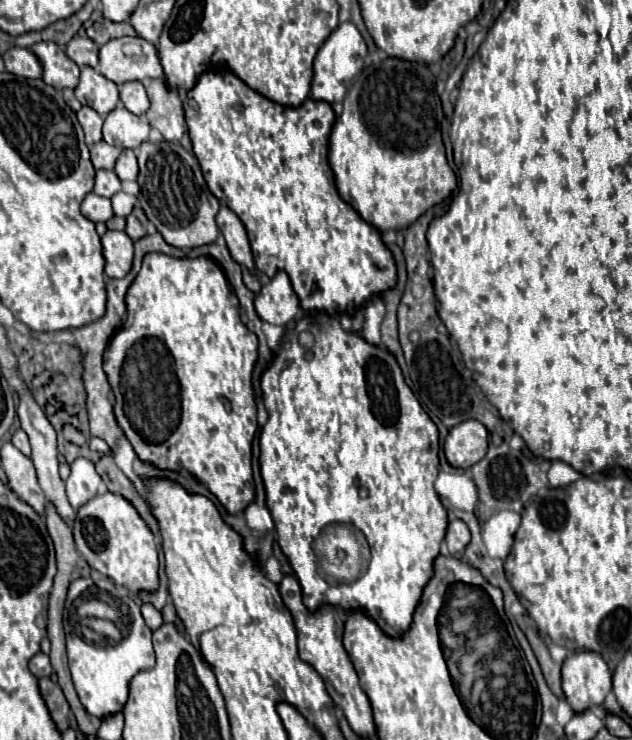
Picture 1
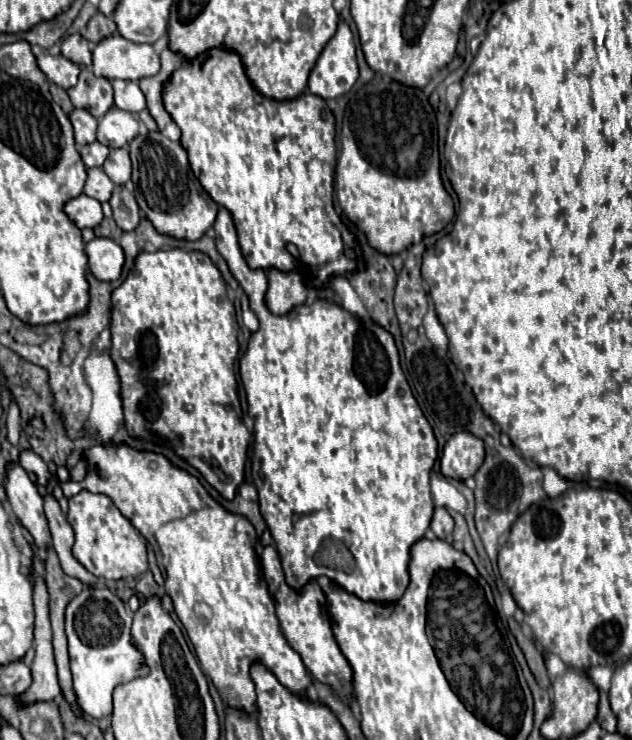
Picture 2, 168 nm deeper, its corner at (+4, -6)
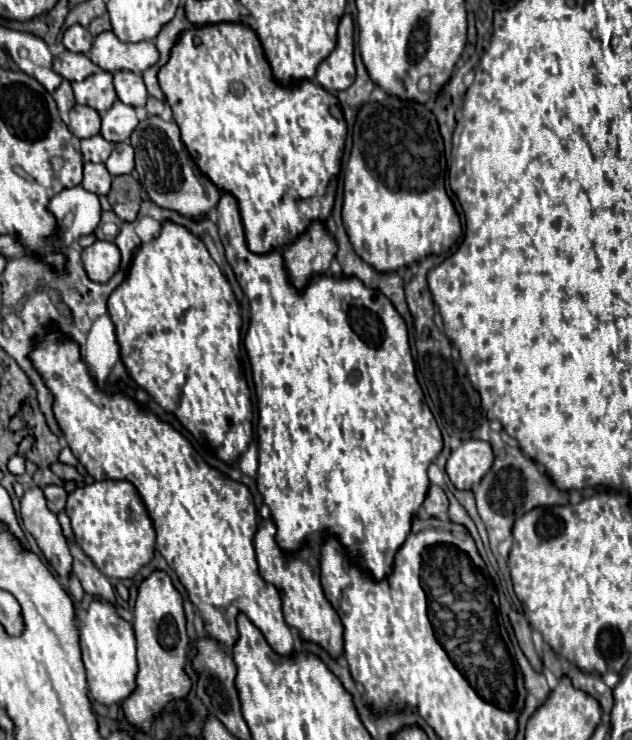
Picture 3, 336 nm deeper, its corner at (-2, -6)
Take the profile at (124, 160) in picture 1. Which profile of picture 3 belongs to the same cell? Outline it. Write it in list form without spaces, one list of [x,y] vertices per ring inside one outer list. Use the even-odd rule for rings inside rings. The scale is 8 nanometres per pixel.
[[[121,142],[115,144],[111,156],[105,162],[107,170],[111,172],[111,176],[123,176],[123,174],[131,174],[135,164],[133,164],[133,148],[129,142]]]

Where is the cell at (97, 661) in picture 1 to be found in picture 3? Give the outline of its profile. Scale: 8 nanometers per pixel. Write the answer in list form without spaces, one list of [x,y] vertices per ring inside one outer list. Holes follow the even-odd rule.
[[[95,598],[89,604],[85,616],[79,620],[79,644],[87,674],[87,688],[93,700],[103,706],[111,706],[125,700],[135,688],[133,680],[137,672],[135,636],[131,624],[117,614],[111,602]],[[109,624],[113,624],[113,628]]]

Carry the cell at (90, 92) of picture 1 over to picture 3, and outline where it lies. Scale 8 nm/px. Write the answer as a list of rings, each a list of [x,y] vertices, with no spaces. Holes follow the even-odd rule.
[[[95,72],[83,82],[73,82],[73,92],[77,104],[85,104],[95,108],[99,114],[107,112],[111,104],[117,100],[117,92],[113,88],[113,76],[109,72]]]

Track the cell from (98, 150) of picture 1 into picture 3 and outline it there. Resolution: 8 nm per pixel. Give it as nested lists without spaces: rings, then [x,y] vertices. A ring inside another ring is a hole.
[[[103,136],[81,140],[81,154],[85,162],[105,162],[111,152],[113,152],[113,144],[103,140]]]

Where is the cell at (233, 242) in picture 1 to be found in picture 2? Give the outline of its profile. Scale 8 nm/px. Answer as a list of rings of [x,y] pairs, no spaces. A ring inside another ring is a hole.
[[[219,208],[217,212],[217,220],[215,220],[215,244],[219,254],[227,260],[227,266],[231,270],[231,274],[235,276],[235,280],[239,282],[239,286],[245,290],[249,302],[251,302],[251,310],[257,314],[259,318],[259,330],[251,334],[249,344],[245,354],[239,360],[239,374],[247,392],[247,402],[249,402],[249,414],[255,418],[253,426],[255,426],[255,448],[253,448],[253,484],[257,486],[259,492],[259,506],[261,506],[261,514],[271,530],[271,536],[275,540],[275,546],[279,550],[281,556],[281,564],[285,570],[285,580],[291,588],[299,590],[307,580],[317,578],[319,574],[327,576],[329,580],[333,580],[335,584],[343,586],[347,592],[359,596],[361,600],[373,600],[373,602],[393,602],[399,600],[401,594],[405,592],[407,584],[409,584],[409,548],[413,544],[413,540],[419,540],[421,536],[425,536],[431,516],[433,516],[433,498],[431,498],[431,490],[429,490],[429,472],[433,462],[437,460],[437,440],[433,434],[433,428],[429,428],[429,422],[425,420],[407,380],[405,374],[401,370],[399,364],[399,352],[395,346],[393,336],[377,324],[361,324],[363,320],[359,320],[355,314],[347,312],[343,306],[329,302],[329,300],[315,300],[311,306],[301,304],[295,306],[291,312],[283,314],[283,316],[275,316],[269,312],[267,304],[265,304],[265,292],[267,292],[267,276],[265,270],[257,268],[251,270],[247,266],[247,262],[241,256],[241,248],[237,242],[237,234],[235,234],[235,226],[231,220],[231,214],[227,208]],[[325,540],[339,540],[345,548],[349,548],[349,552],[355,558],[355,566],[345,572],[345,570],[337,570],[337,568],[327,568],[327,566],[319,566],[315,562],[315,554],[321,550]]]

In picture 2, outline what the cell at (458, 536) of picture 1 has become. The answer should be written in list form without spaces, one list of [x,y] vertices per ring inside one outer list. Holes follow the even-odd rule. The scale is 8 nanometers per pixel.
[[[435,508],[433,510],[433,518],[431,518],[431,526],[433,534],[441,540],[451,540],[451,532],[453,532],[453,518],[449,516],[449,512],[445,508]]]

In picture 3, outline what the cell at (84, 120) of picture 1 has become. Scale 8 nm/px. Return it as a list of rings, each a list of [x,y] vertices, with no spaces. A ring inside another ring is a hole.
[[[73,106],[73,110],[69,112],[71,124],[69,130],[77,136],[77,138],[91,138],[99,134],[101,128],[101,116],[99,112],[95,112],[89,106]]]

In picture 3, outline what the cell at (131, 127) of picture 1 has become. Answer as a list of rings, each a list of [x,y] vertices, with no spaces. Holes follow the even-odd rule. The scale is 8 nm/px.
[[[117,100],[105,114],[103,114],[103,126],[101,126],[101,136],[107,142],[127,142],[131,132],[137,128],[139,120],[135,116],[135,110],[121,100]]]

